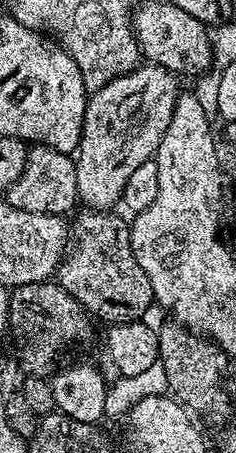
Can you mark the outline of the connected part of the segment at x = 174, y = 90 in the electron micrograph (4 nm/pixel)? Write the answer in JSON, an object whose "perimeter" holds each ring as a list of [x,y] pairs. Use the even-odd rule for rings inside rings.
{"perimeter":[[[152,64],[138,65],[137,69],[111,80],[101,90],[92,91],[91,97],[85,104],[85,119],[81,144],[75,151],[77,164],[77,188],[80,205],[94,210],[112,211],[113,206],[122,201],[124,186],[131,180],[131,172],[135,168],[148,163],[154,157],[157,145],[161,143],[161,131],[171,113],[171,96],[178,93],[178,79],[162,66]],[[85,182],[117,182],[117,186],[85,186]]]}

